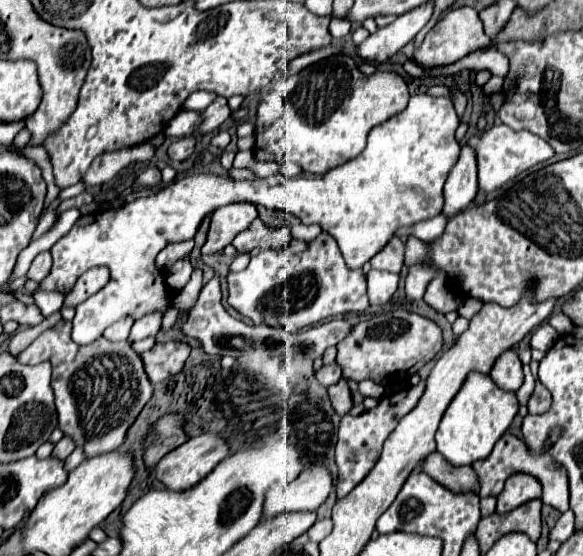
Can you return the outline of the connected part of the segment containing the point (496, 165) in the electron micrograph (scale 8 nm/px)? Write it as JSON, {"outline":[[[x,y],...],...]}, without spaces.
{"outline":[[[494,126],[492,130],[484,132],[482,136],[472,136],[468,138],[468,144],[474,146],[476,154],[478,154],[478,170],[480,170],[480,188],[484,192],[492,192],[496,188],[500,188],[502,184],[506,184],[508,180],[516,178],[520,172],[548,160],[554,156],[552,146],[548,146],[548,142],[544,142],[540,136],[532,134],[532,132],[516,132],[510,126]]]}

